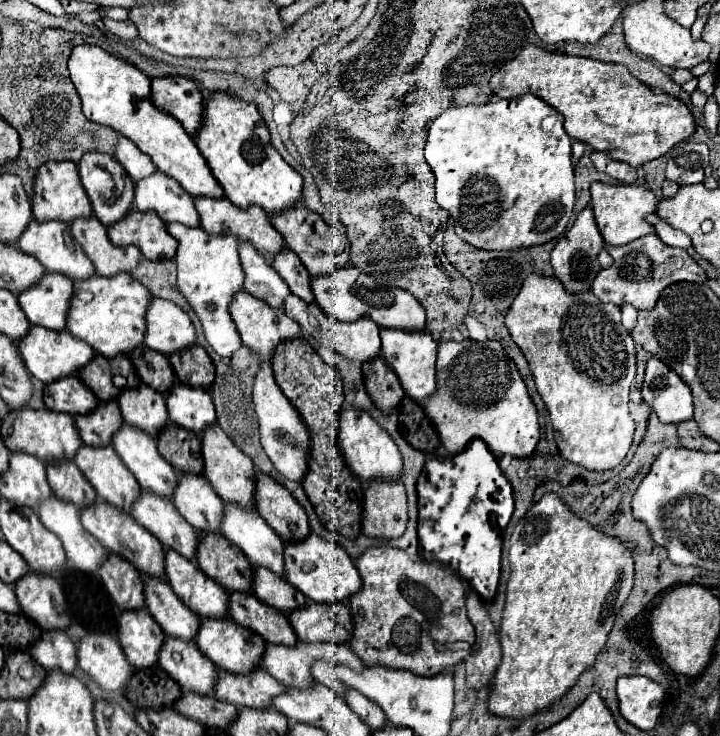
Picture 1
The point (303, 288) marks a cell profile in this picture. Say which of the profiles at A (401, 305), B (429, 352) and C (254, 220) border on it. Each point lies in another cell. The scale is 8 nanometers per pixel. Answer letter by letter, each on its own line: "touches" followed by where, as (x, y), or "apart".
A: touches (312, 291)
B: apart
C: touches (277, 254)

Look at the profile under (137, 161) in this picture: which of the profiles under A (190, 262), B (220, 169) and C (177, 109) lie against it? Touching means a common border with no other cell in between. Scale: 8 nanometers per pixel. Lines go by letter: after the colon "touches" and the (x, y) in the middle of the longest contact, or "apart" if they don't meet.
A: apart
B: apart
C: apart

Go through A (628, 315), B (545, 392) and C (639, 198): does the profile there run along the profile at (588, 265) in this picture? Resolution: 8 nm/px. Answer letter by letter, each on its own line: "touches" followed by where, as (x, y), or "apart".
A: apart
B: touches (567, 287)
C: touches (596, 223)

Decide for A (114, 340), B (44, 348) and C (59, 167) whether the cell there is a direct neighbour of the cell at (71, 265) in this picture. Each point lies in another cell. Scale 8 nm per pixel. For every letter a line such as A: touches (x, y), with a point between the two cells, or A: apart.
A: touches (85, 279)
B: apart
C: touches (50, 220)

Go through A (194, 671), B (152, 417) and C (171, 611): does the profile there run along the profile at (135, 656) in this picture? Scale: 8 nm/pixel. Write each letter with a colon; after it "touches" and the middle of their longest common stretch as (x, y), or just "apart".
A: touches (159, 650)
B: apart
C: touches (155, 621)

